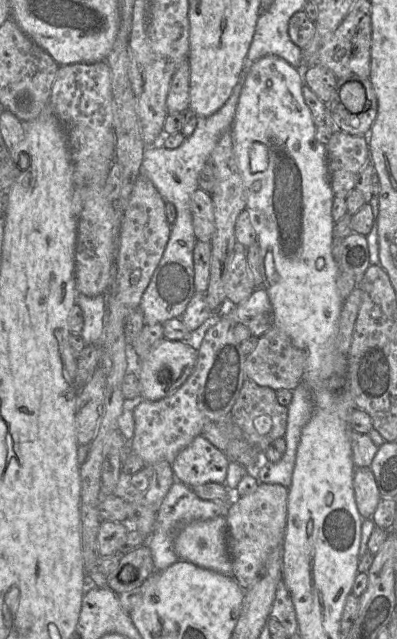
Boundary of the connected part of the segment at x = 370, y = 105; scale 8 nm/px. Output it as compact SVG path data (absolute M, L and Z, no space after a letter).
M346 76L338 78L336 82L336 88L333 93L334 102L332 102L330 105L333 119L335 120L337 125L339 125L339 129L347 134L354 136L369 134L369 131L376 119L378 110L377 102L371 102L368 95L365 111L359 114L350 113L340 102L339 91L345 83L357 81L366 90L364 82L356 79L358 77L359 76Z

